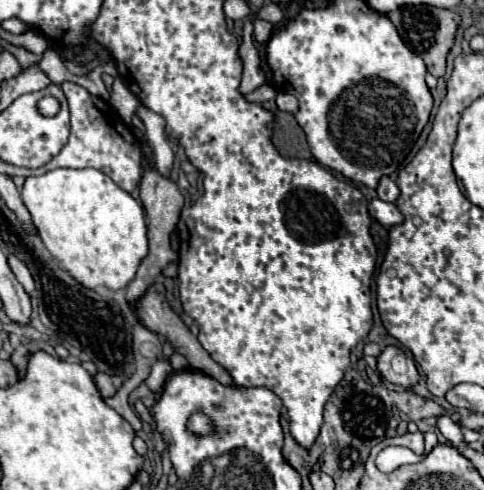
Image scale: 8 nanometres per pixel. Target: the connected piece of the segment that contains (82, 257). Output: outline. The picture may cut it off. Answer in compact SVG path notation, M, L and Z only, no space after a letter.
M53 169L39 177L27 177L21 189L21 199L31 213L31 221L39 231L43 245L51 255L61 261L61 265L85 287L105 285L111 291L123 289L133 277L139 259L147 255L147 227L141 205L117 187L103 171L99 169Z

